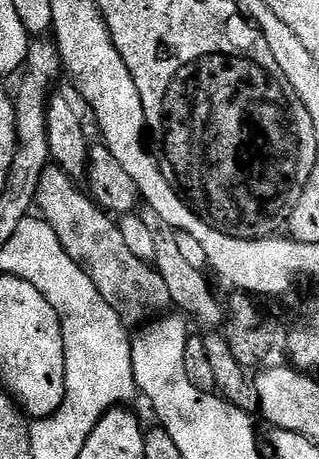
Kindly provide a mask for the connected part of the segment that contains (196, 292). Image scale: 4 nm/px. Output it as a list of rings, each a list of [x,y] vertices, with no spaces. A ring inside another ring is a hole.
[[[144,206],[139,211],[138,217],[142,220],[142,224],[146,224],[146,228],[150,228],[150,236],[154,236],[154,269],[160,273],[166,288],[170,291],[172,306],[181,315],[191,319],[195,325],[197,322],[200,326],[208,326],[204,328],[223,327],[226,317],[225,303],[216,299],[216,294],[212,291],[211,284],[208,283],[205,271],[193,268],[182,257],[178,249],[176,231],[172,230],[170,224],[166,224],[166,220],[162,220],[162,216],[158,216],[158,212],[154,212],[154,208],[149,206]]]

